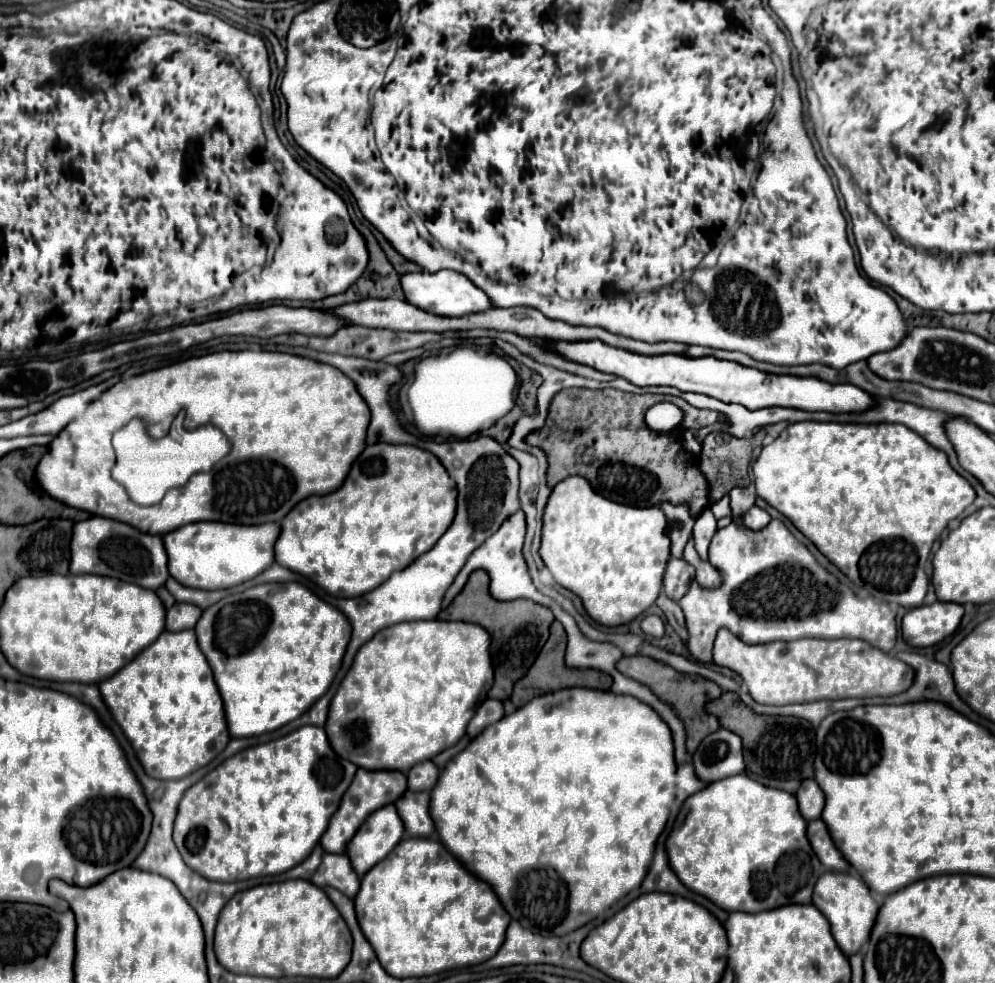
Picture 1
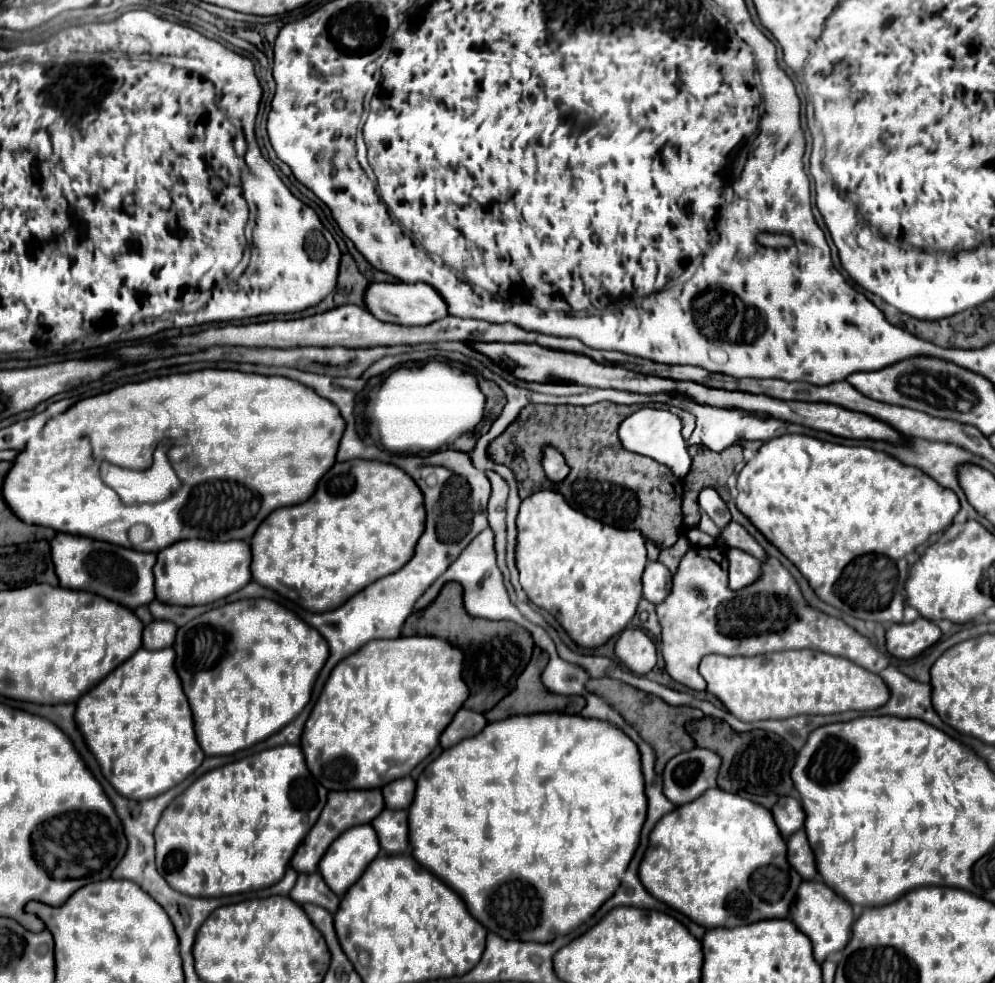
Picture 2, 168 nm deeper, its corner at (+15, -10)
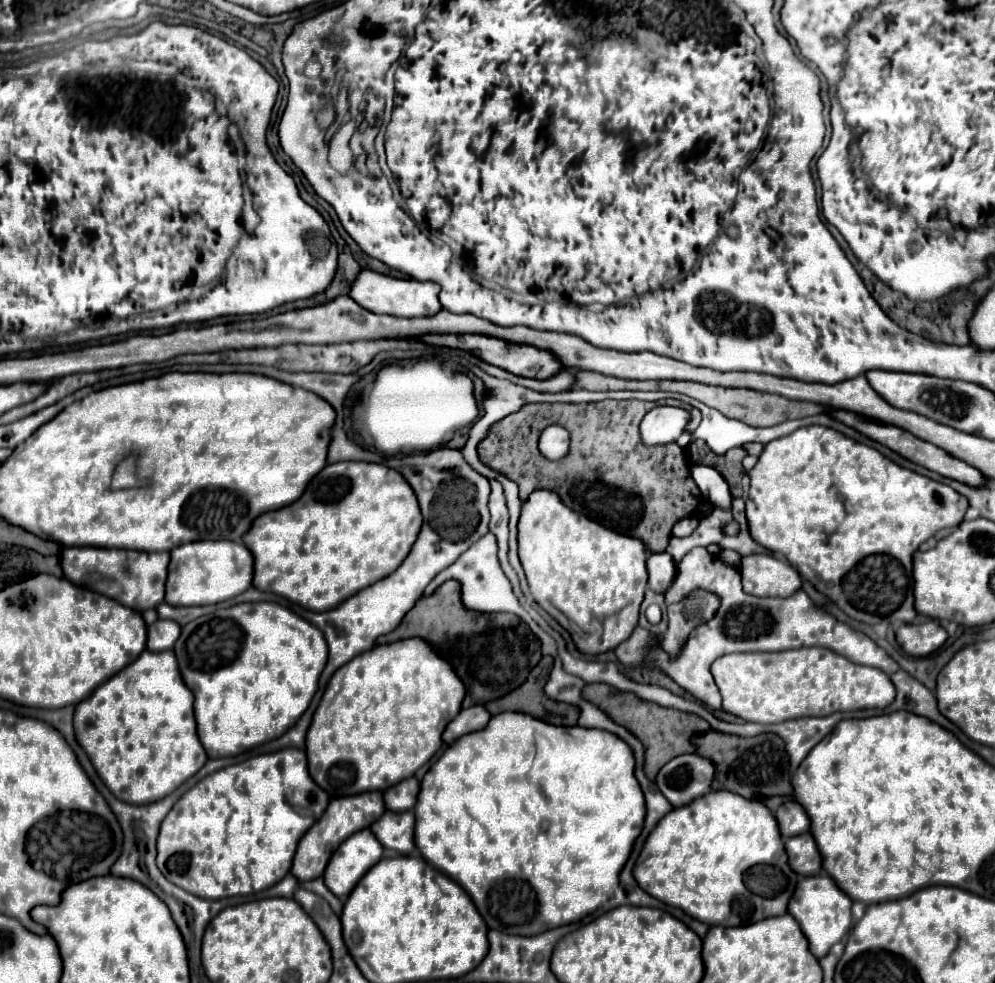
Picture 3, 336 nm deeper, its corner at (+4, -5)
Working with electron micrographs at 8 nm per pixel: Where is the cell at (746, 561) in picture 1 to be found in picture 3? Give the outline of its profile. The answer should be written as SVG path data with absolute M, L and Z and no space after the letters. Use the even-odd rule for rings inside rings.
M694 548L678 562L676 580L664 594L666 604L676 604L698 588L714 592L720 598L720 608L712 620L696 626L688 634L688 640L676 658L657 646L657 640L650 631L637 626L632 636L616 648L618 660L626 666L642 666L648 662L649 666L664 670L686 692L716 710L720 710L720 692L710 674L710 664L730 652L778 652L804 646L822 646L838 652L840 656L846 656L856 664L880 668L886 674L892 674L900 668L872 638L836 620L822 608L816 608L804 590L796 590L788 598L758 598L746 594L740 584L738 568L722 562L718 556L712 556L706 548Z

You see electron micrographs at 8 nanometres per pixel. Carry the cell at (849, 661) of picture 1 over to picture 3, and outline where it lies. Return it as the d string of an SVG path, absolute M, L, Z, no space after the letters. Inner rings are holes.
M798 648L798 650L784 650L784 652L764 652L764 654L726 654L714 660L712 676L722 694L722 708L740 716L748 722L784 722L788 718L800 716L828 716L832 712L852 712L852 710L866 710L866 708L886 708L896 690L890 684L890 676L882 670L872 666L854 664L848 658L828 650L828 648Z

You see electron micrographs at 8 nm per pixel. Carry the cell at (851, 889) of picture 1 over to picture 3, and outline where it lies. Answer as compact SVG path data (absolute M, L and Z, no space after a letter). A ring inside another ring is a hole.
M822 874L822 876L808 876L798 880L796 892L788 904L788 912L796 918L802 932L806 934L810 942L810 952L816 958L822 958L828 954L828 950L840 942L852 928L852 900L848 894L844 894L836 882Z

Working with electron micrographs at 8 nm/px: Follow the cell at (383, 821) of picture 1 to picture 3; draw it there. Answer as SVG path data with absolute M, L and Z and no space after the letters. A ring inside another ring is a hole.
M364 828L364 832L356 832L356 836L350 836L340 844L340 848L332 854L332 860L328 862L328 868L324 872L324 880L328 888L342 900L348 898L348 892L358 884L360 876L372 868L384 854L382 844L372 836L370 828Z

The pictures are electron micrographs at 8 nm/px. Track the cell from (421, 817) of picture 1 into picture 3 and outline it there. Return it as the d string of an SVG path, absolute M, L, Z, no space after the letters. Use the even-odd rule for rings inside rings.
M384 812L376 824L372 824L372 832L380 840L386 850L396 850L398 854L412 854L416 850L414 844L414 812Z

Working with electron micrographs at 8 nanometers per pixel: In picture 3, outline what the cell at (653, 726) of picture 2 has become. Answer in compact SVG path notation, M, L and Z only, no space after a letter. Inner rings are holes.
M586 684L582 690L582 696L596 704L600 710L604 710L614 722L626 726L630 732L634 732L646 746L646 774L650 780L656 778L656 772L660 772L660 768L680 756L680 754L692 754L696 752L696 746L692 744L692 734L696 732L704 732L710 728L708 722L704 722L700 716L696 714L686 714L674 708L664 708L660 704L648 702L648 700L640 700L636 694L628 694L628 692L620 692L616 688L612 688L610 684Z

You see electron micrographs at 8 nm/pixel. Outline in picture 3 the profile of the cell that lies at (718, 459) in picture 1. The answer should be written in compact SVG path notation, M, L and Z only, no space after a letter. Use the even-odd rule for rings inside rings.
M732 448L732 450L726 452L724 456L718 456L718 454L714 454L714 452L706 452L706 456L702 458L702 464L716 468L716 470L726 478L726 482L730 484L730 490L732 490L732 496L734 496L734 498L742 496L740 480L742 480L744 474L746 474L746 470L744 470L744 466L742 466L744 456L746 456L746 450L744 450L744 448Z

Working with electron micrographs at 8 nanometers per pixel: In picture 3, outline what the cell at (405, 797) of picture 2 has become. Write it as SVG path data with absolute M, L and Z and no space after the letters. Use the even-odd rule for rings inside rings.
M412 776L408 780L402 780L400 784L394 784L384 792L386 808L392 812L406 812L412 810L416 804L416 796L420 792L420 782Z

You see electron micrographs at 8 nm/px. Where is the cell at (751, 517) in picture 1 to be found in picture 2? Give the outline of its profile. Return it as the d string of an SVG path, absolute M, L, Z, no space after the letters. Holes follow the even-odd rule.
M731 521L731 523L721 531L721 535L717 537L717 543L715 543L717 549L719 549L719 543L721 543L725 549L741 549L741 551L753 555L755 559L761 562L767 558L765 551L757 545L757 541L755 541L741 525L737 525L735 521Z

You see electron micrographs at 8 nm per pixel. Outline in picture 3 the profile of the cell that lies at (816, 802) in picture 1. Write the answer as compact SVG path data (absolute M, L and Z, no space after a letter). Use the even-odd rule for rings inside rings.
M788 800L784 802L778 810L776 810L776 818L780 824L780 834L782 838L790 838L790 836L798 836L810 830L810 820L808 814L804 812L804 806L798 804L796 800Z

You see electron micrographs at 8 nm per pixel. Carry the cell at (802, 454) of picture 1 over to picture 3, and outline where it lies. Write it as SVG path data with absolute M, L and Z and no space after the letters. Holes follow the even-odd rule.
M806 426L806 428L800 428L800 430L784 436L784 438L768 442L762 456L758 458L756 466L748 472L748 476L750 476L750 492L748 492L748 500L746 500L746 518L750 524L752 538L772 552L782 552L792 564L798 566L800 574L808 582L812 582L812 586L818 592L828 596L848 616L852 616L860 622L872 624L872 626L880 624L880 622L890 624L894 620L900 620L906 624L914 622L916 610L914 610L914 588L912 588L914 586L912 556L918 550L918 546L922 542L926 542L930 536L934 536L938 530L954 526L954 524L958 526L964 518L966 508L968 508L968 500L962 494L958 494L954 488L946 486L942 482L936 482L932 478L926 478L922 474L916 474L908 468L902 468L896 462L892 462L890 458L886 458L884 454L880 454L876 448L860 444L860 442L856 442L856 440L852 440L852 438L832 430L832 428L826 428L826 426Z

